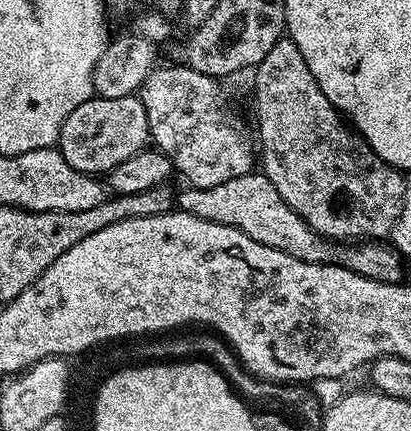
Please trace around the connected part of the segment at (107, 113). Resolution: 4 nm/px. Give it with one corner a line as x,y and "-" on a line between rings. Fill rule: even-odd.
138,95
125,98
101,98
81,102
69,118
61,126
58,150
73,166
73,170
81,170
92,174
106,174
113,170
113,166
121,166
125,158
133,158
145,147
153,136
153,125
145,114
145,106
140,102

